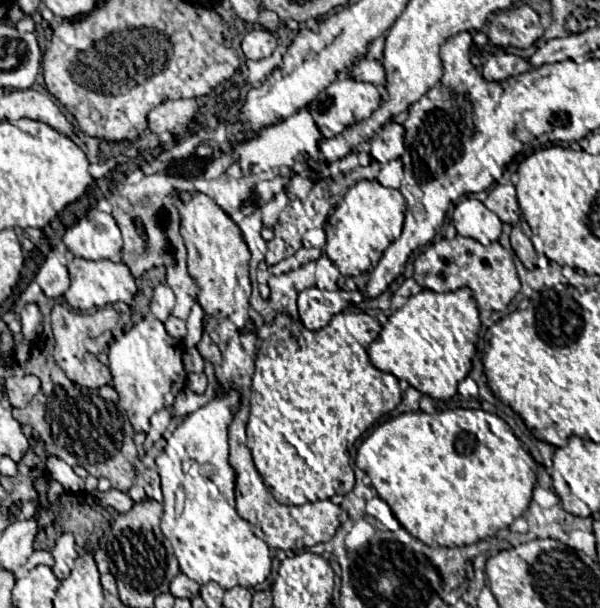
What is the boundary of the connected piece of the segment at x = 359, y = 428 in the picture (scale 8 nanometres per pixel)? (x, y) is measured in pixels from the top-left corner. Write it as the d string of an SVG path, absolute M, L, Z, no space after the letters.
M364 312L336 314L322 330L310 332L298 320L276 318L278 330L266 338L258 350L256 372L252 376L250 418L246 426L248 448L254 464L280 504L306 504L348 494L354 488L350 450L355 442L380 418L394 410L402 400L398 378L384 374L368 358L368 346L378 338L382 326Z

